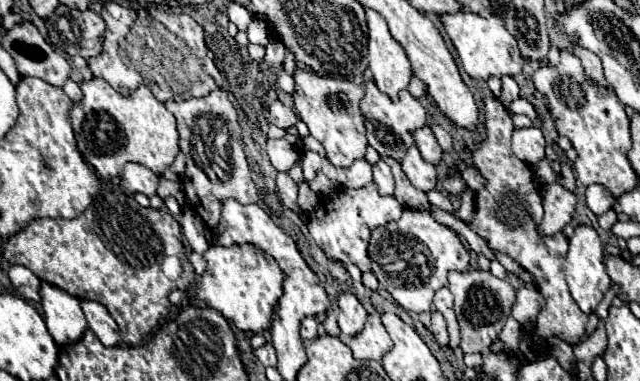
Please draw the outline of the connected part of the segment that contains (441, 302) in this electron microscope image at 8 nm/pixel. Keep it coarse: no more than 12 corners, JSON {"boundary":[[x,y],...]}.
{"boundary":[[447,288],[435,294],[433,308],[445,316],[451,348],[459,346],[453,296]]}

